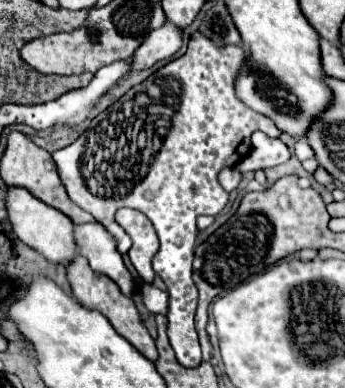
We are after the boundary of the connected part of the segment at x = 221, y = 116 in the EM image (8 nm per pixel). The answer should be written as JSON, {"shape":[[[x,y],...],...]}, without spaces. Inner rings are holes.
{"shape":[[[193,32],[189,48],[181,58],[133,86],[105,112],[95,116],[73,144],[53,152],[69,198],[93,214],[115,236],[121,254],[127,254],[131,248],[131,238],[115,222],[119,208],[135,208],[155,226],[159,254],[153,256],[153,268],[169,292],[167,336],[177,362],[185,368],[201,364],[201,346],[193,324],[197,288],[191,280],[197,236],[195,218],[201,214],[217,216],[225,208],[229,196],[217,176],[223,168],[237,166],[247,156],[253,132],[259,130],[271,138],[283,134],[275,122],[247,108],[237,98],[235,80],[243,68],[243,60],[243,48],[219,48],[201,32]],[[129,96],[143,98],[143,116],[133,114],[133,110],[129,114]]]}

